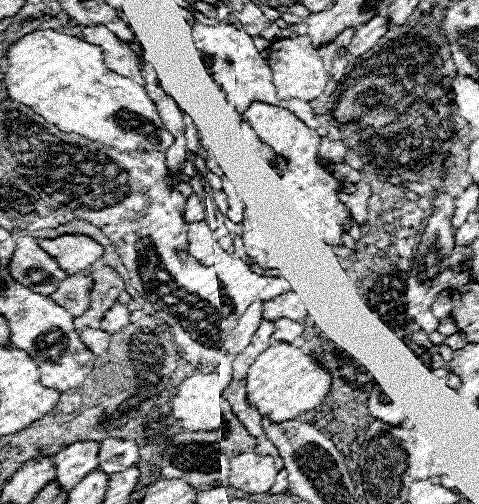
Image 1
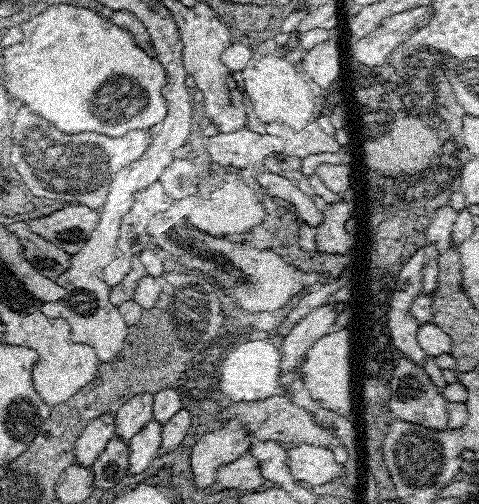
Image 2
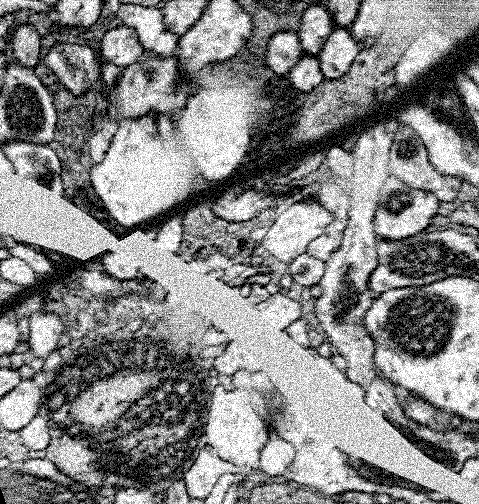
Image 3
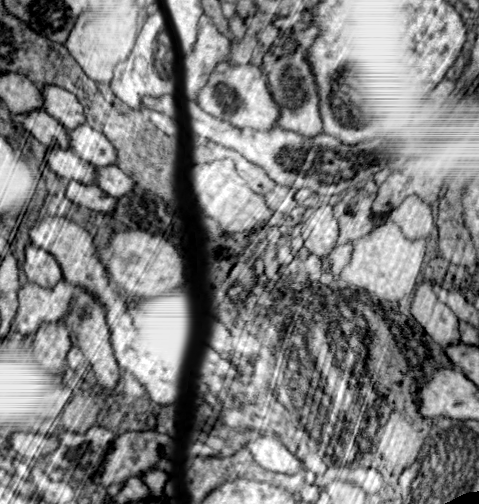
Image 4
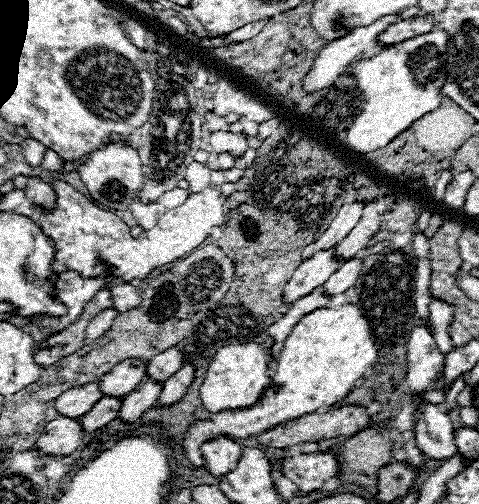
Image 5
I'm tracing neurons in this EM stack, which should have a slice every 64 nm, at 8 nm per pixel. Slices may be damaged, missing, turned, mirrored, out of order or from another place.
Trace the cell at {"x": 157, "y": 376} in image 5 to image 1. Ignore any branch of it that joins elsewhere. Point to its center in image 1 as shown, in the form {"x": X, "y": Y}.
{"x": 114, "y": 456}

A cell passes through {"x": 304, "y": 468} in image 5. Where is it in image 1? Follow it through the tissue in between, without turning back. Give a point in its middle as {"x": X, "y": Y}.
{"x": 255, "y": 474}

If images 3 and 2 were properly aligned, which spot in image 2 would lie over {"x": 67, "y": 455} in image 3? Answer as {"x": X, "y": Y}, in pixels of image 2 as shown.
{"x": 451, "y": 109}

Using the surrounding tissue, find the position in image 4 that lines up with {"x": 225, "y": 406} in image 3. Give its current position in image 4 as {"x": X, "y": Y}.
{"x": 365, "y": 273}

